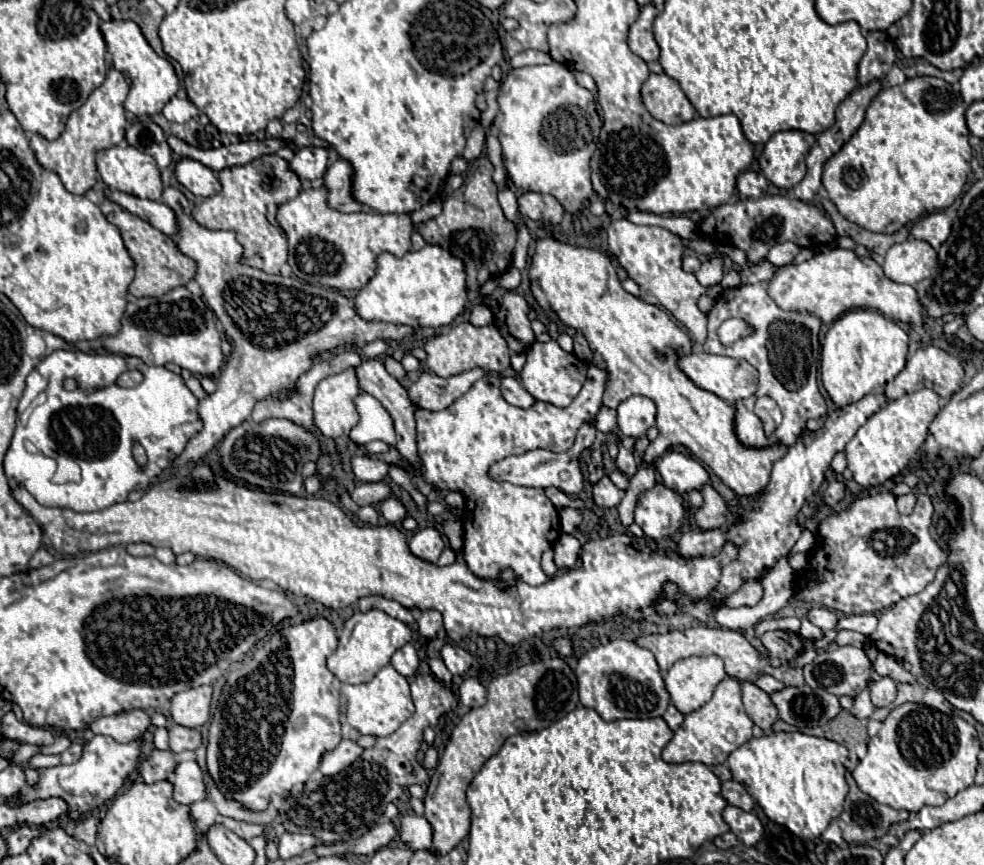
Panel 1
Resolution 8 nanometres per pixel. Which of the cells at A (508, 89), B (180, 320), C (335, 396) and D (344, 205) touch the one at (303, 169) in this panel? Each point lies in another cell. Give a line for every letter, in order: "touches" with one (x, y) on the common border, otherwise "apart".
A: apart
B: apart
C: apart
D: touches (327, 168)

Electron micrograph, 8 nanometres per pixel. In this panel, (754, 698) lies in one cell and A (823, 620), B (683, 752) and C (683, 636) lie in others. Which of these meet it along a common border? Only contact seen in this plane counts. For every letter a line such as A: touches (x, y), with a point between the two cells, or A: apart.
A: apart
B: touches (744, 706)
C: touches (748, 681)

